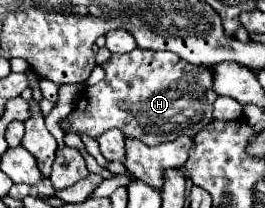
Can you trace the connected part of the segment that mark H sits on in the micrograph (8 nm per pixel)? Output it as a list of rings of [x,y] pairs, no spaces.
[[[134,49],[124,55],[112,55],[110,61],[106,61],[102,67],[106,71],[106,77],[98,85],[86,87],[74,111],[60,121],[64,133],[88,135],[96,139],[96,135],[102,135],[104,131],[116,127],[126,137],[140,139],[146,145],[160,145],[166,141],[176,141],[182,135],[194,137],[204,125],[212,121],[212,103],[216,101],[216,93],[212,91],[212,73],[208,71],[208,67],[184,63],[184,59],[180,59],[176,53],[144,49]]]

